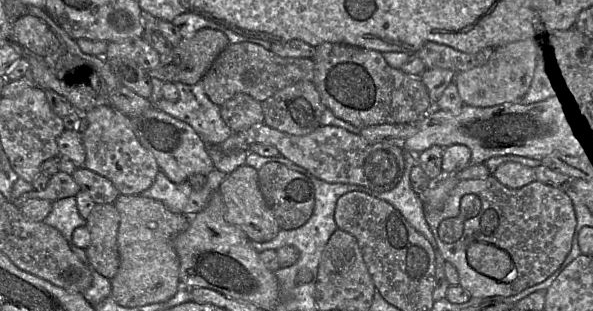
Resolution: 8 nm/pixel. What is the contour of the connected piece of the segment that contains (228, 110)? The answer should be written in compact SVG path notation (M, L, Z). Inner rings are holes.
M238 93L220 106L223 121L234 133L239 133L255 124L264 123L261 102L248 94Z

